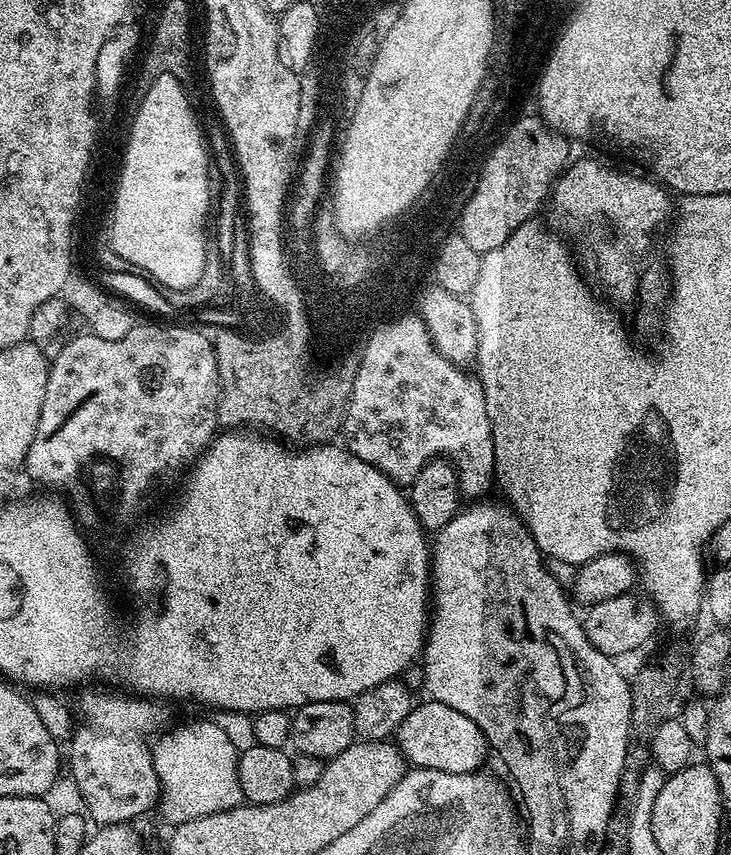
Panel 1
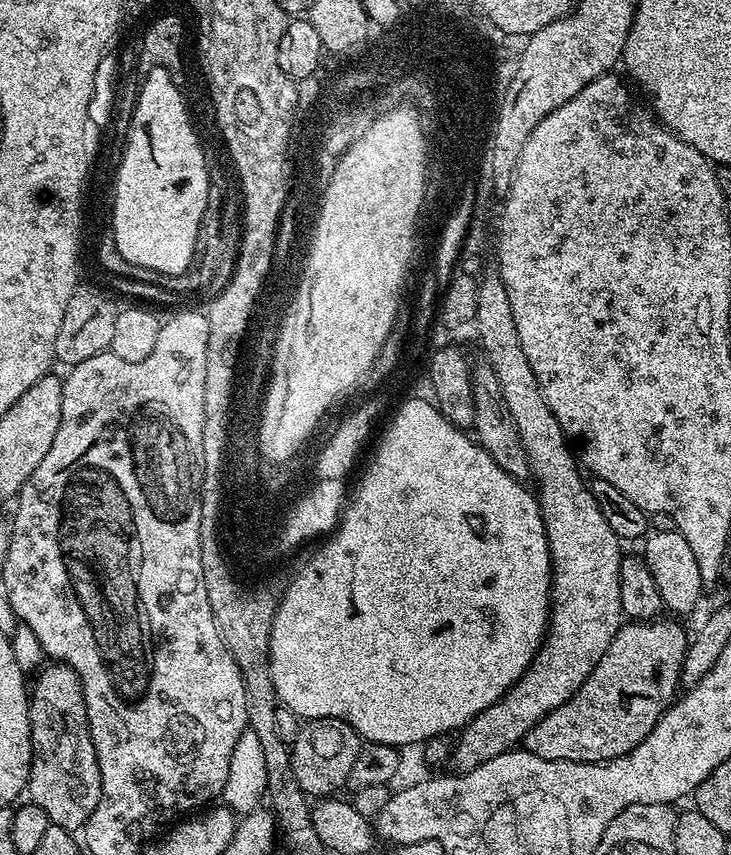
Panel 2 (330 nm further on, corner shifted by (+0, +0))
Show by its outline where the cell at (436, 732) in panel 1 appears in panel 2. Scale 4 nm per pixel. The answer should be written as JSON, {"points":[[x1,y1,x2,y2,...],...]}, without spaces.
{"points":[[656,618,651,622,628,622,625,623,617,633,614,634,613,641,610,642,609,648,602,654,601,660,593,668,593,672,589,674,584,682,582,682,578,691,569,698,564,705,558,706,553,712,546,714,530,731,525,734,522,741,523,751,534,754,538,758,546,758,547,760,569,760,570,762,586,762,587,764,603,764,606,760,613,760,619,756,625,756,630,750,634,750,643,740,650,735,656,728,660,717,663,716,665,710,677,699,678,691,681,687,680,669,684,666,684,654,688,650,689,633,684,633,684,628,679,624,679,619,668,618,672,620,664,620,665,618]]}

